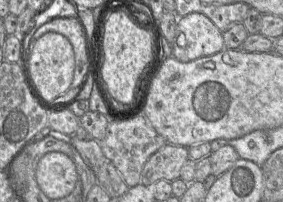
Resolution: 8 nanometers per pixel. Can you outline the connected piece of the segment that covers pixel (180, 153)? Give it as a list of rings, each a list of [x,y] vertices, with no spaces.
[[[167,143],[149,157],[141,172],[140,183],[149,186],[159,180],[180,179],[181,168],[188,159],[187,147]]]

